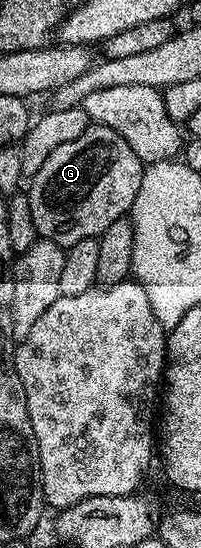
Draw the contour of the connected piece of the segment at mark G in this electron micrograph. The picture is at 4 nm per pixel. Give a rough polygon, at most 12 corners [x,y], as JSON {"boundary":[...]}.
{"boundary":[[91,123],[56,146],[28,195],[67,249],[129,213],[144,161]]}

